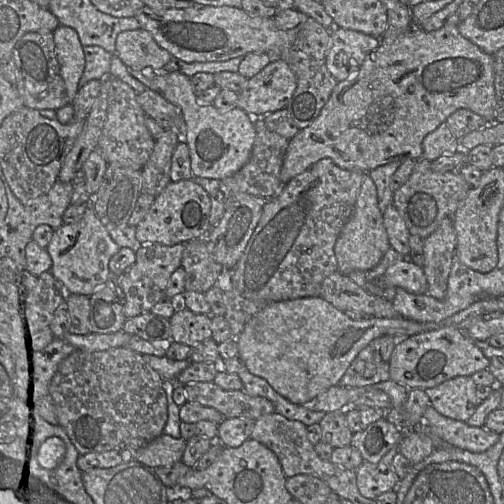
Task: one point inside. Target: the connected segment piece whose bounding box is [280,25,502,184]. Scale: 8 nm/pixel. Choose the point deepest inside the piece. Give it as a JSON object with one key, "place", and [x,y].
{"place":[404,90]}

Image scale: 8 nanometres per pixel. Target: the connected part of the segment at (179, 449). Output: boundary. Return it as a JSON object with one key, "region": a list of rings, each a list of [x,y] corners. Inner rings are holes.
{"region":[[[162,434],[147,445],[137,449],[137,461],[154,469],[171,467],[182,462],[187,440],[182,437],[173,438]]]}

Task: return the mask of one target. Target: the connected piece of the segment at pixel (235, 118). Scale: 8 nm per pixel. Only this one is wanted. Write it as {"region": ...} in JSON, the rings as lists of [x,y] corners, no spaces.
{"region":[[[180,72],[164,73],[164,76],[166,87],[162,94],[182,112],[182,140],[189,148],[193,176],[221,180],[241,169],[251,155],[256,135],[256,118],[237,106],[228,111],[221,111],[213,104],[202,104],[197,99],[191,79]]]}

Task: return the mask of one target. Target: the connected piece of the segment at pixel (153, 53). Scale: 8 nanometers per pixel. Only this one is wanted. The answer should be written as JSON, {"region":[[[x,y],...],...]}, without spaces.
{"region":[[[140,27],[118,34],[115,54],[129,69],[141,70],[151,67],[162,72],[164,66],[173,57],[167,50],[161,48],[152,35]]]}

